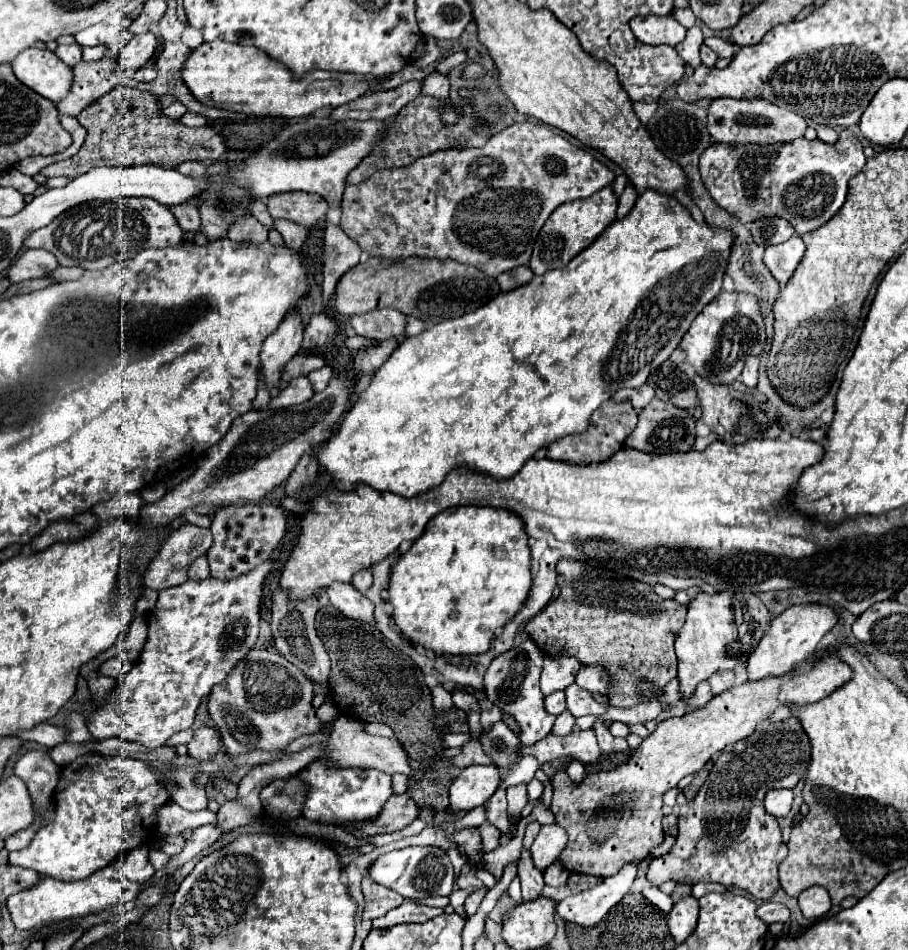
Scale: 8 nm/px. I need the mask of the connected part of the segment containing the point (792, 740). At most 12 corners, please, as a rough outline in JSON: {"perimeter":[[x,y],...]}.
{"perimeter":[[798,719],[726,747],[652,885],[768,901],[788,855],[762,799],[806,775]]}

